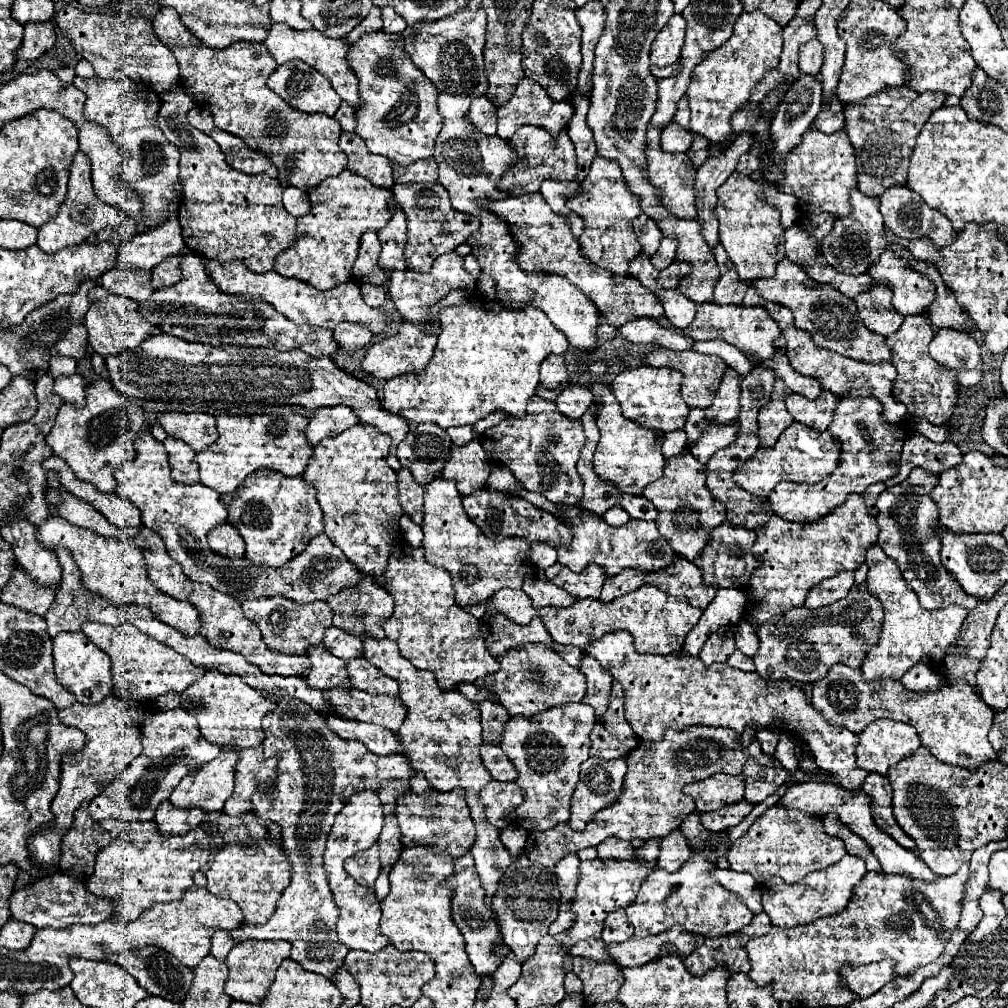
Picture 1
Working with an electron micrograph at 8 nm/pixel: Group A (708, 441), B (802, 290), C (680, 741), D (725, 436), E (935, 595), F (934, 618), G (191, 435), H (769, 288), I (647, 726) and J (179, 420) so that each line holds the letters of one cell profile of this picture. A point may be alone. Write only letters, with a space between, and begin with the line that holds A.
A D
B H
C
E
F
G J
I

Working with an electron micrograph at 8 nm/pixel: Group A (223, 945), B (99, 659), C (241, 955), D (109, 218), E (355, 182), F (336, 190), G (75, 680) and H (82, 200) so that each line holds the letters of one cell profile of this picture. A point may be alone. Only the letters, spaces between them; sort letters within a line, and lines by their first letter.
A
B G
C
D H
E F

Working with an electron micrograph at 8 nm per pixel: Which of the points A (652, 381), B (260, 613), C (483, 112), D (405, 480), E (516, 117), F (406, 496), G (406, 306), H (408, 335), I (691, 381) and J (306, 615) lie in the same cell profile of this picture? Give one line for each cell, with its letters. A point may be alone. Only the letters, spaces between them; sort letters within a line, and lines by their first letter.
A
B J
C
D F
E
G
H
I

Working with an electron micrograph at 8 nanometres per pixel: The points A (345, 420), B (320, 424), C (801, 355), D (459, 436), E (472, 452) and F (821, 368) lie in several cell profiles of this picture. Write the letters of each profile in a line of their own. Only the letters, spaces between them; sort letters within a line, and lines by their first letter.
A B
C F
D
E

